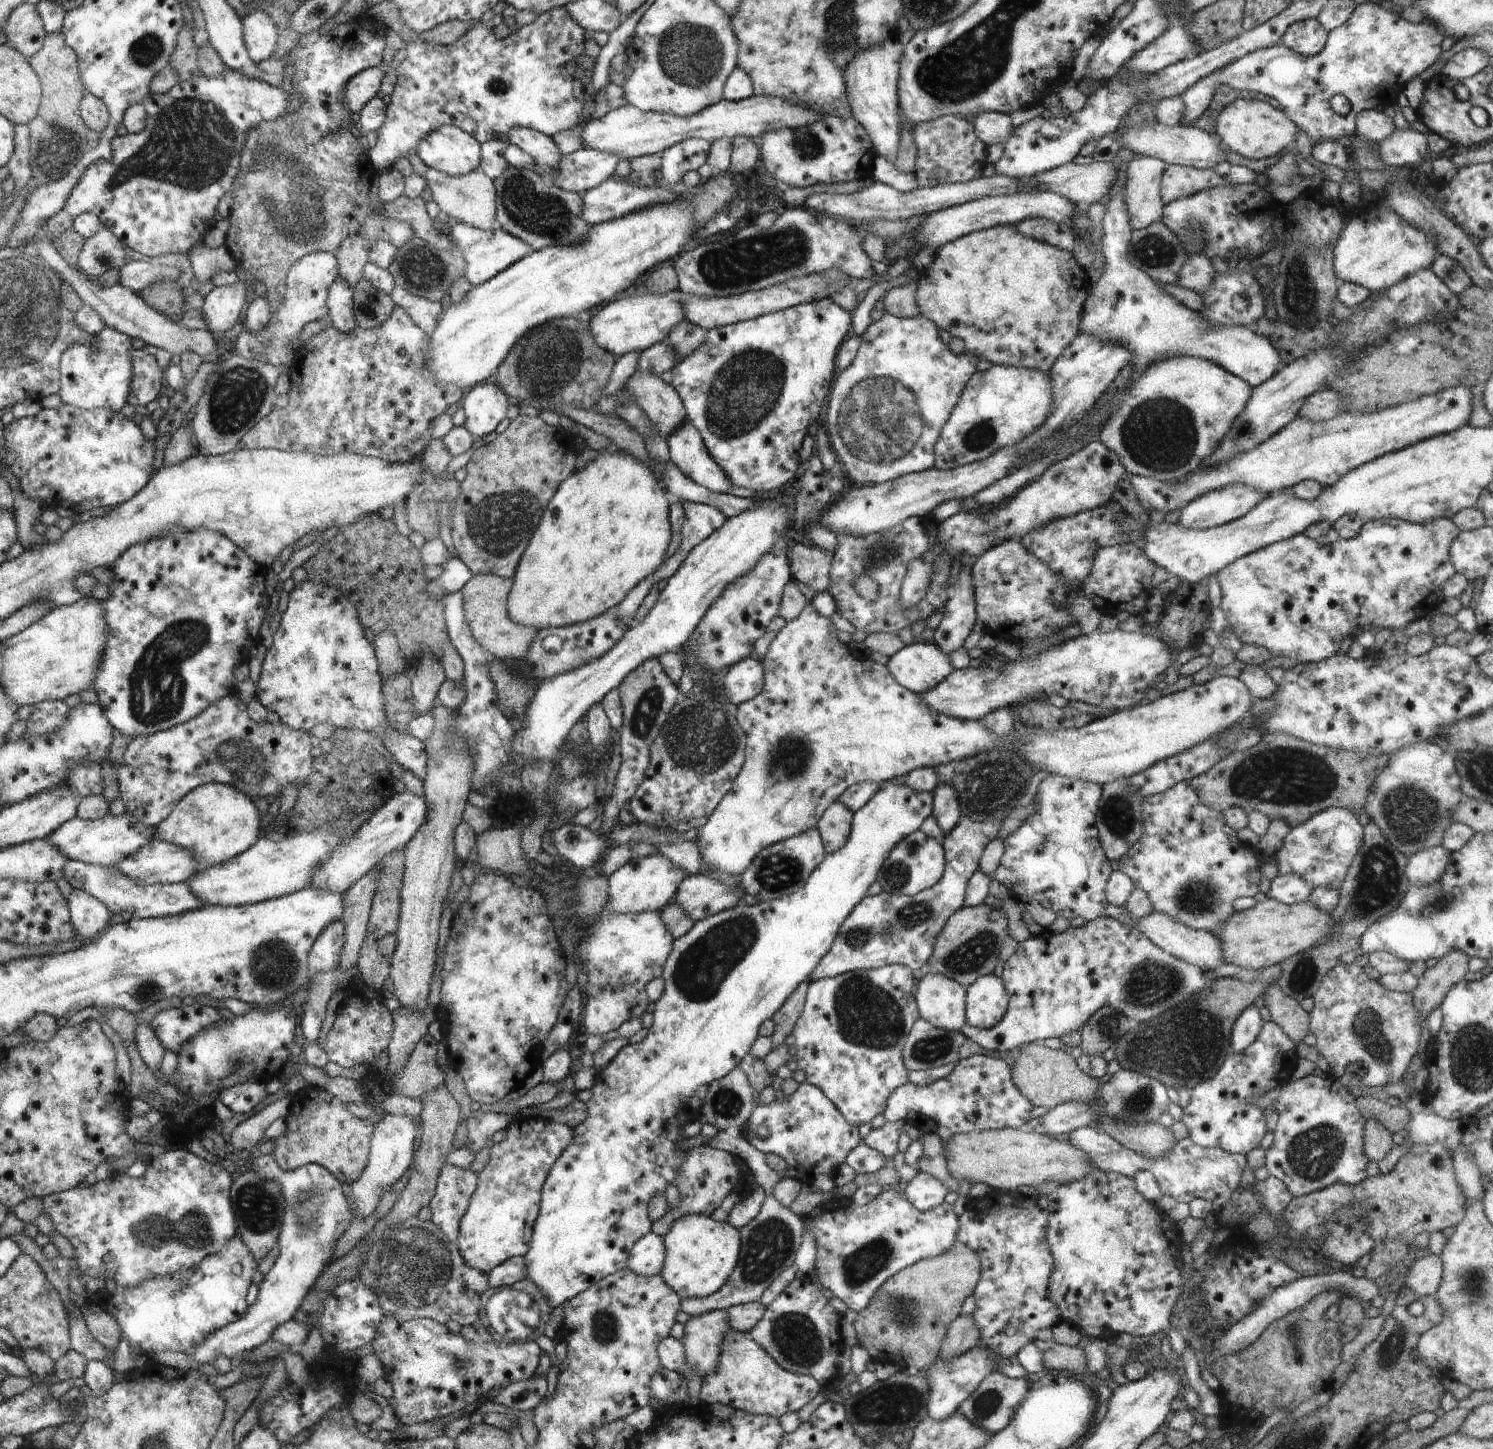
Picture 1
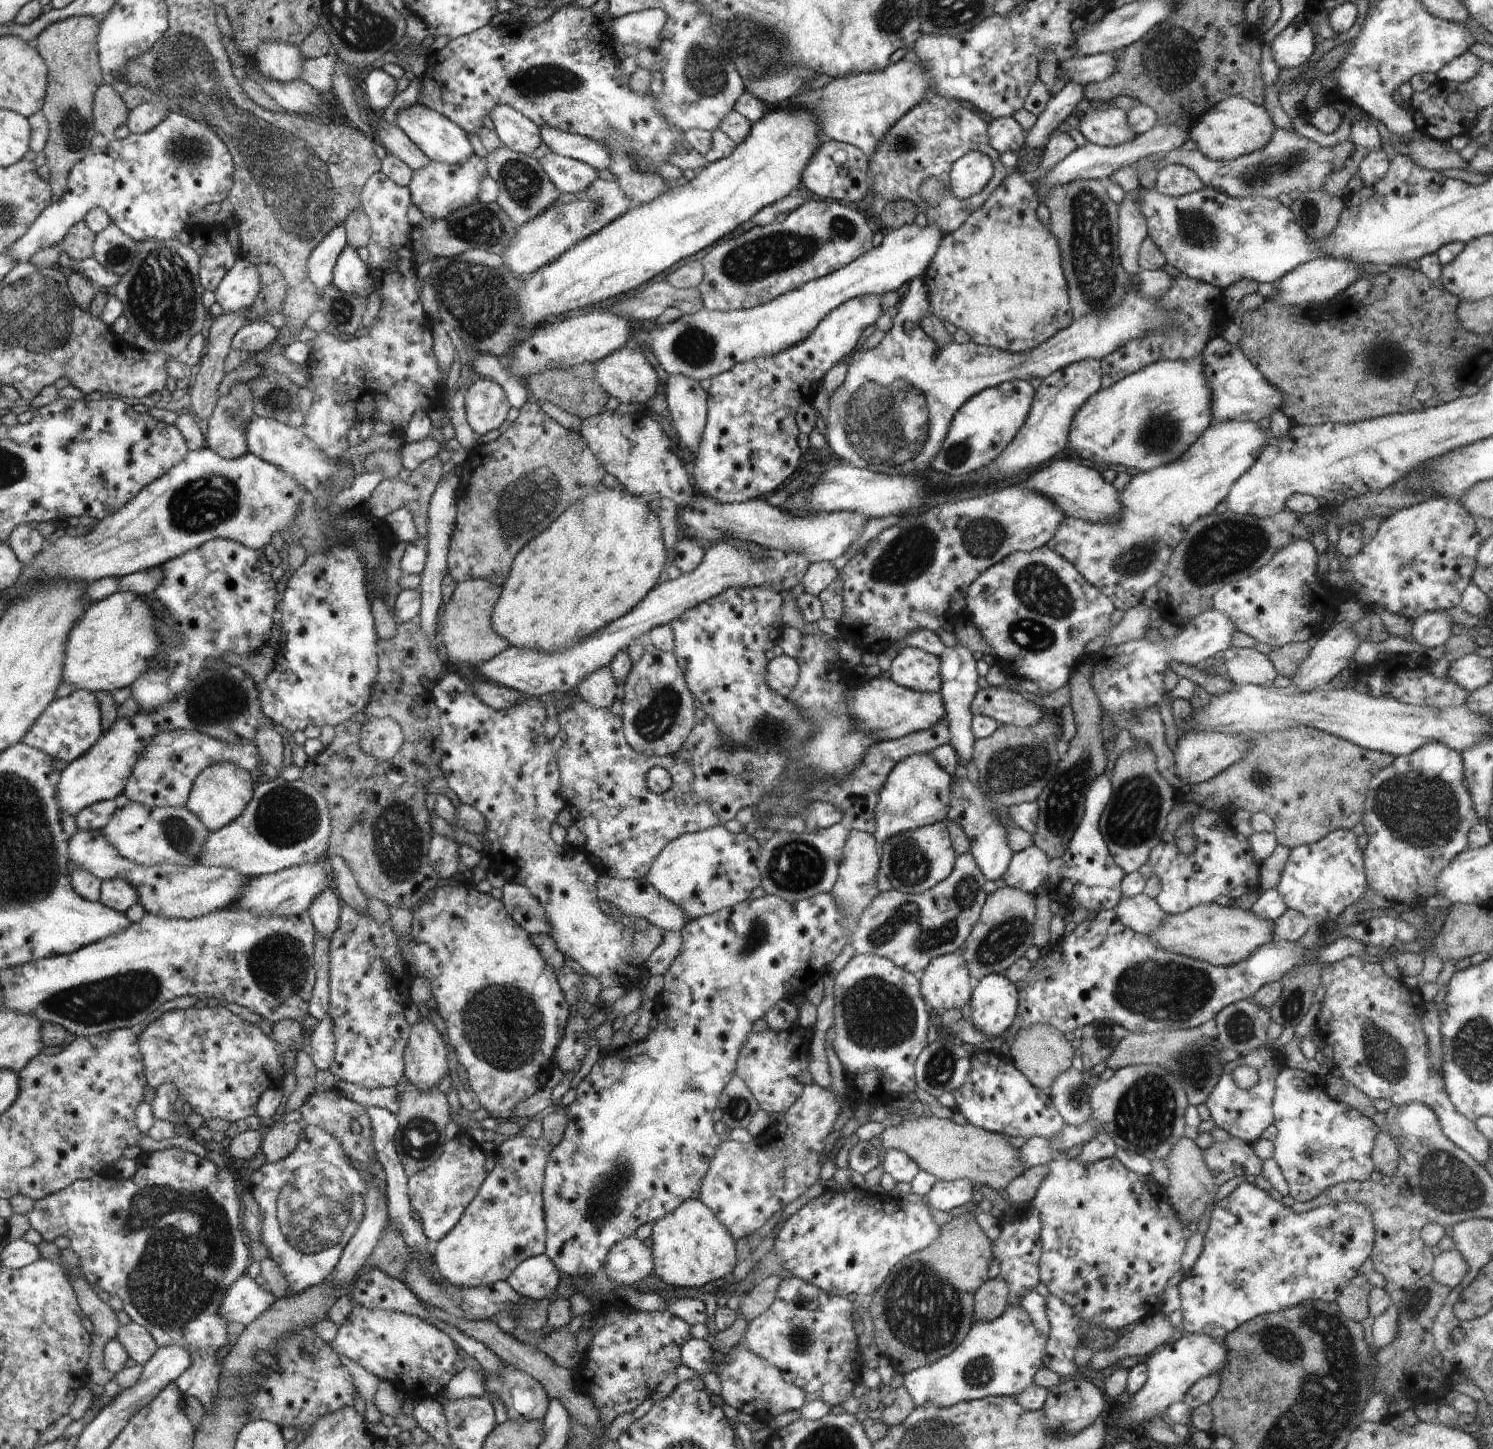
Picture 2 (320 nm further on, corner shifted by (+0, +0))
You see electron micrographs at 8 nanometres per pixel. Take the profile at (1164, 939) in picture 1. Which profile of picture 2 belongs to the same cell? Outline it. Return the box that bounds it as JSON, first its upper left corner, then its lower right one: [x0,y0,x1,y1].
[1113,893,1166,935]

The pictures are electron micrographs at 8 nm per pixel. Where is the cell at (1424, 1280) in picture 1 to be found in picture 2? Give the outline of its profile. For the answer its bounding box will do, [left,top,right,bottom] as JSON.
[1430,1248,1469,1289]

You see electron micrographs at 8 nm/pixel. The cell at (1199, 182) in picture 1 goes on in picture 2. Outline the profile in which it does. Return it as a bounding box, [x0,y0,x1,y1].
[1154,163,1203,197]

